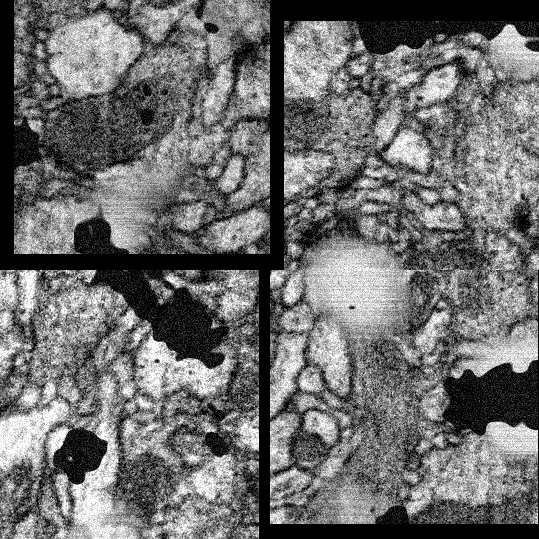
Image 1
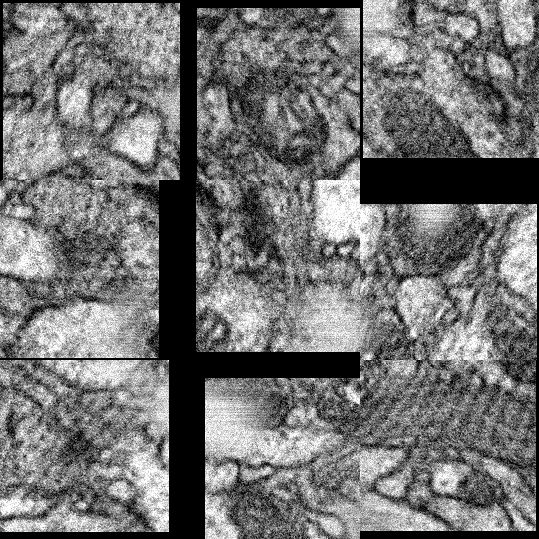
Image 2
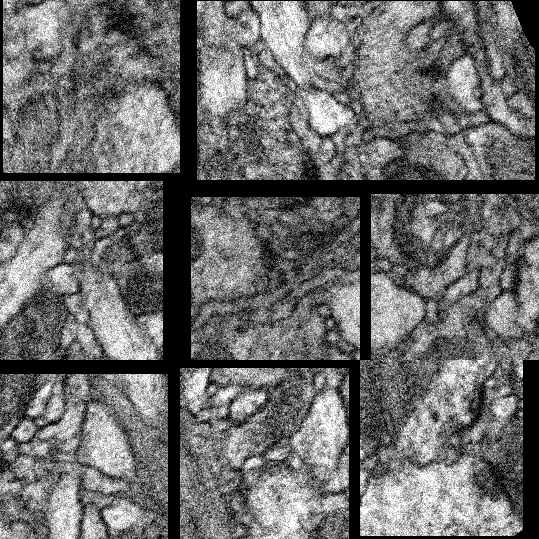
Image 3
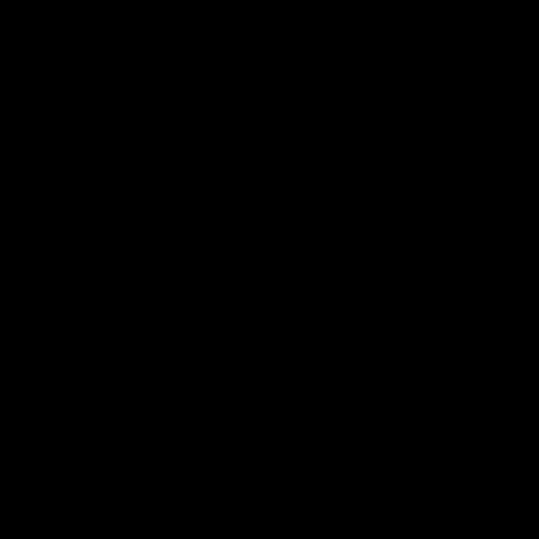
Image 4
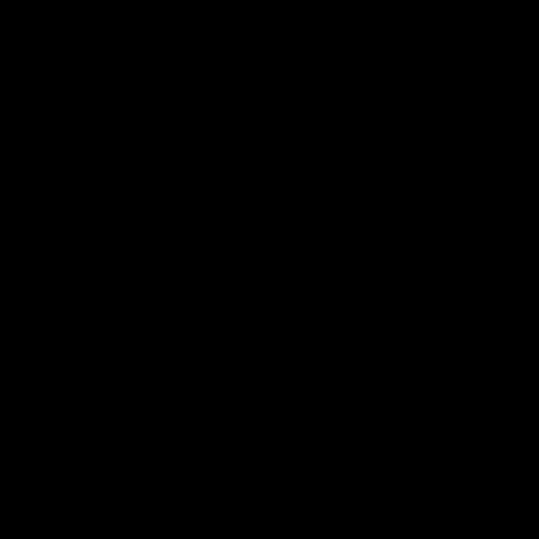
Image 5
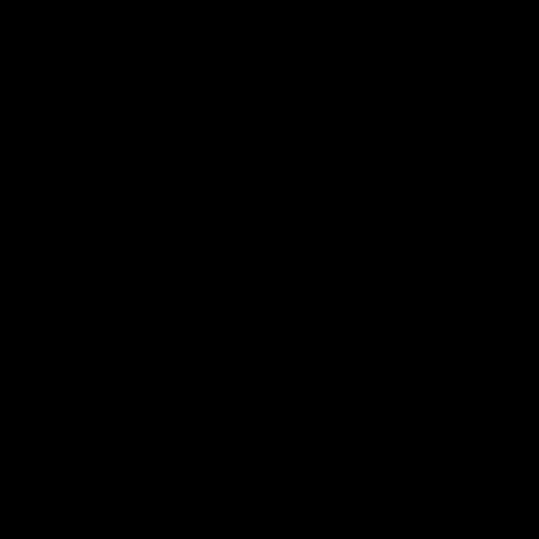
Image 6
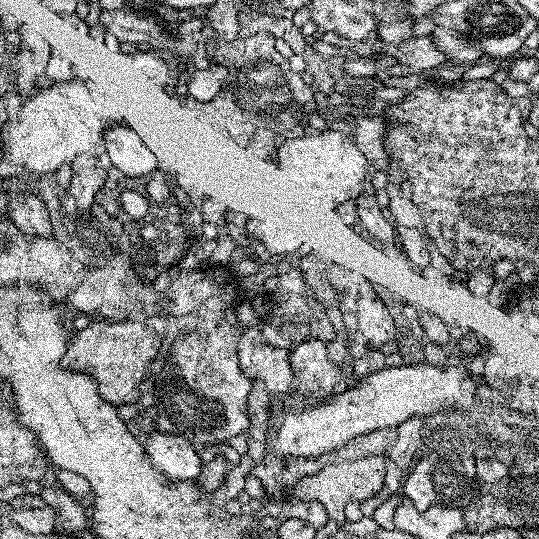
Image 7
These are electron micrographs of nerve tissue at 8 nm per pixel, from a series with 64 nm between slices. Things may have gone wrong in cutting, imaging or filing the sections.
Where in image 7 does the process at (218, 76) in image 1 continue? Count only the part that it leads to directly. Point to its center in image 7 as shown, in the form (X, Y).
(359, 70)

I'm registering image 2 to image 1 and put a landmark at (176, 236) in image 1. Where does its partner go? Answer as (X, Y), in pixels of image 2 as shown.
(521, 84)

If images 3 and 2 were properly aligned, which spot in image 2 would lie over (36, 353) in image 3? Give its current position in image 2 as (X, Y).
(286, 527)

